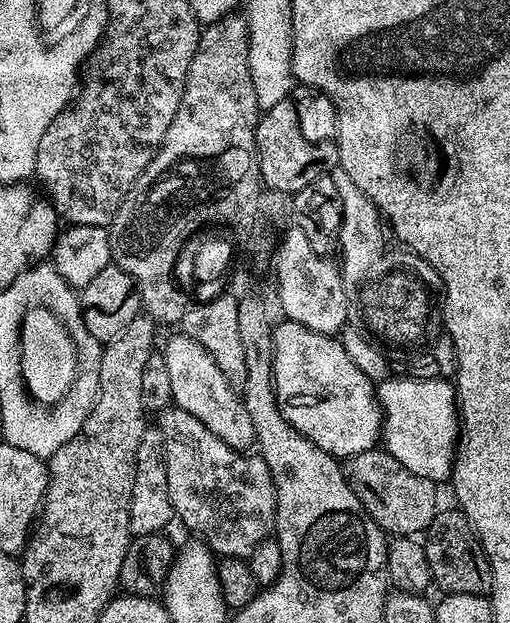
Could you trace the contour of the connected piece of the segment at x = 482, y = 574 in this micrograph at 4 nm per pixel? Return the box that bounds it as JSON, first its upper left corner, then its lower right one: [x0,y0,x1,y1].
[422,511,491,596]

